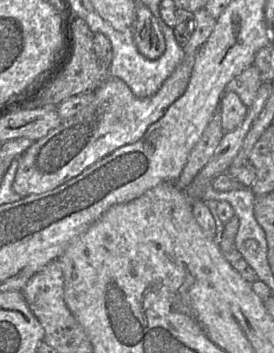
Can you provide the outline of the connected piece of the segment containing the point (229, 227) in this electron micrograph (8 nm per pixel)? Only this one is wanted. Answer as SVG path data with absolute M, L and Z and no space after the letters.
M236 214L224 224L218 247L224 258L248 283L253 284L258 280L254 269L249 266L235 246L235 235L239 228L239 220Z

